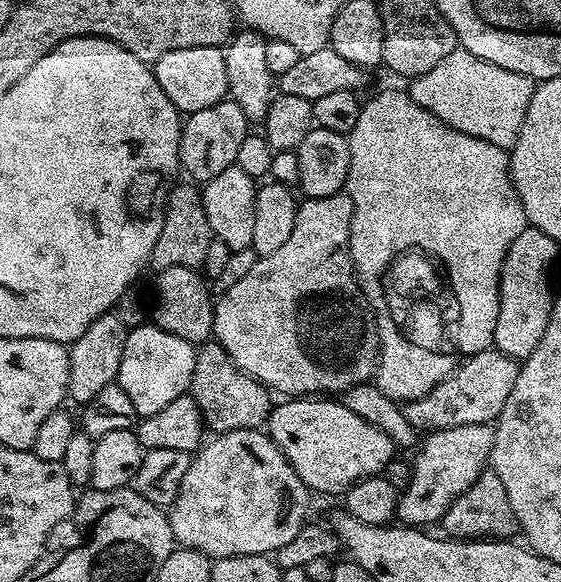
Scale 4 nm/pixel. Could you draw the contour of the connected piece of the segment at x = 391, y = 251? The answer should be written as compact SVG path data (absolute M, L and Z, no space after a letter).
M405 90L382 91L363 102L356 129L348 136L350 140L350 168L344 188L350 196L354 212L350 226L350 259L354 263L354 274L358 276L358 286L370 303L374 312L374 321L378 325L378 365L376 385L389 399L409 401L423 399L433 387L440 385L454 372L454 368L464 359L487 350L494 342L496 317L498 316L498 296L500 294L500 276L502 264L510 252L512 241L524 233L528 226L524 205L510 180L510 156L507 148L497 147L488 141L480 141L471 135L460 133L446 127L428 109L416 105Z

